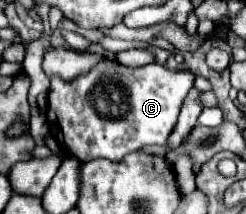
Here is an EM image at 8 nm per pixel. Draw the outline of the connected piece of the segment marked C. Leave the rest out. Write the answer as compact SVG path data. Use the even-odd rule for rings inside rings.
M102 59L90 73L78 79L50 79L46 111L50 133L68 155L84 163L100 157L120 161L124 155L146 145L164 147L192 83L194 75L190 71L170 71L158 63L134 69L114 59Z

